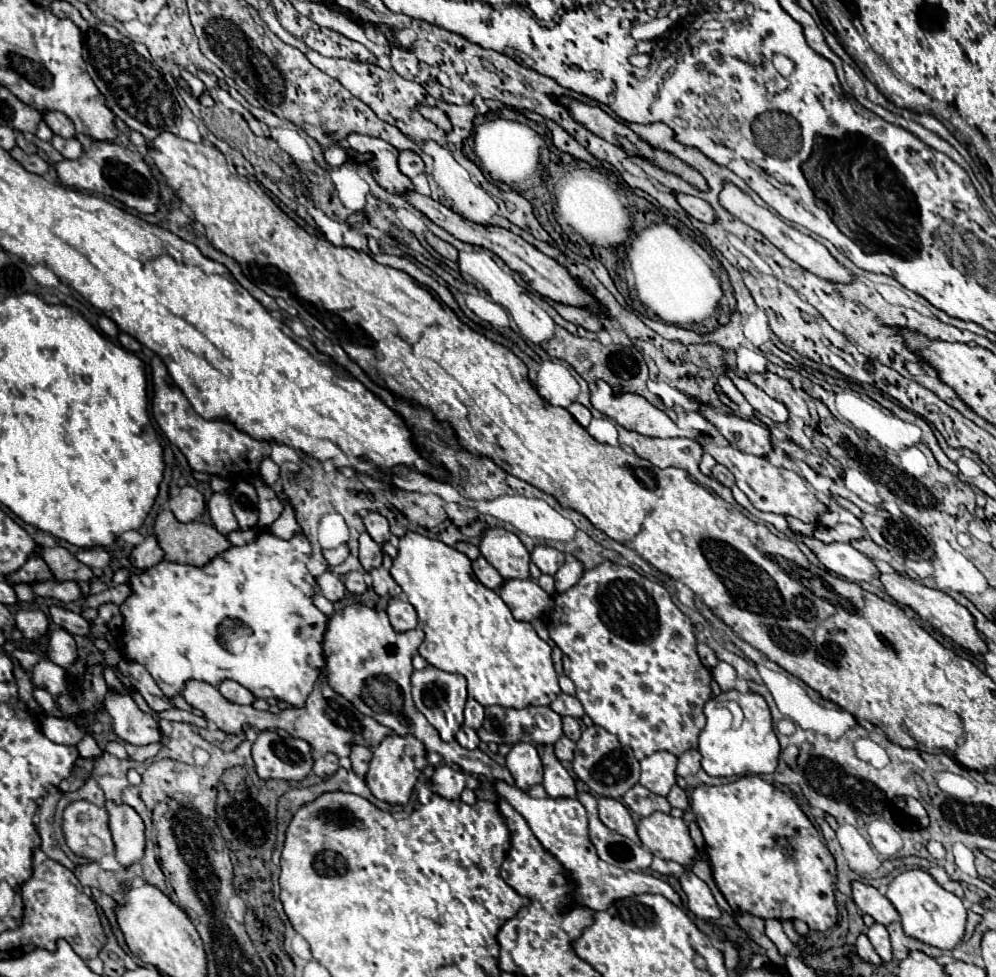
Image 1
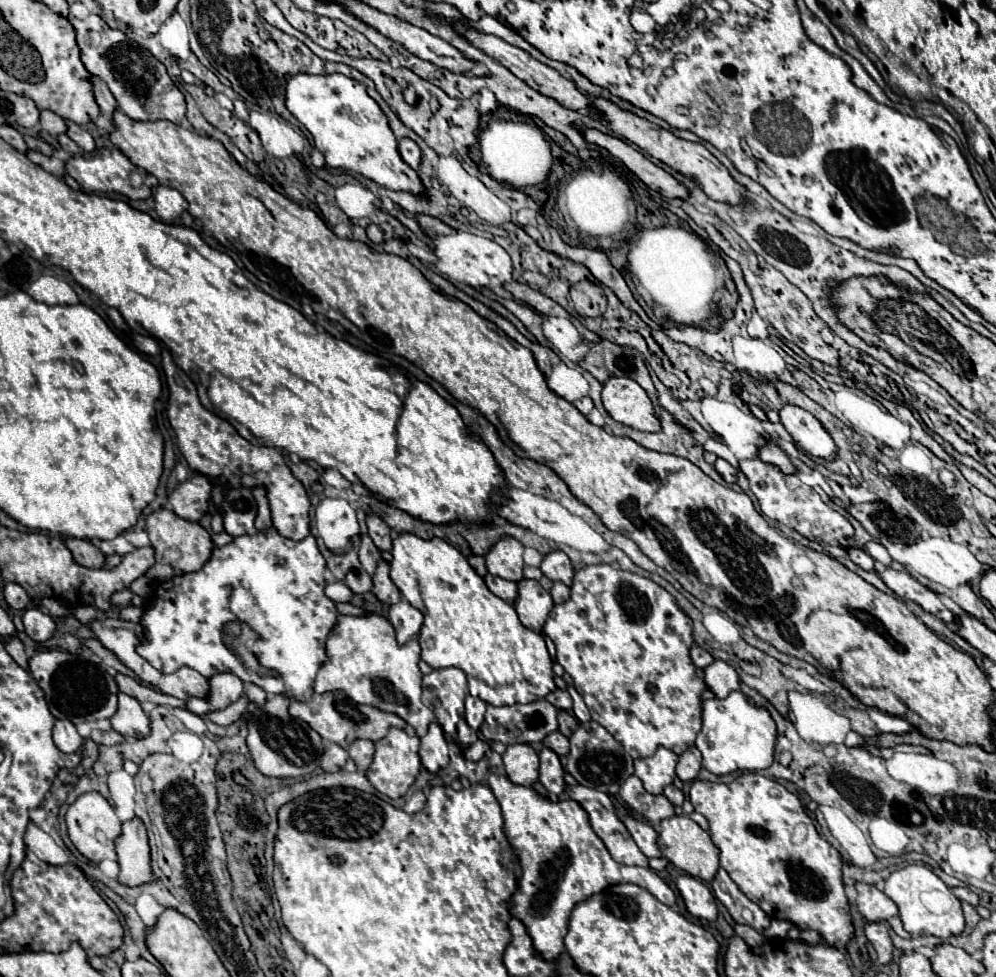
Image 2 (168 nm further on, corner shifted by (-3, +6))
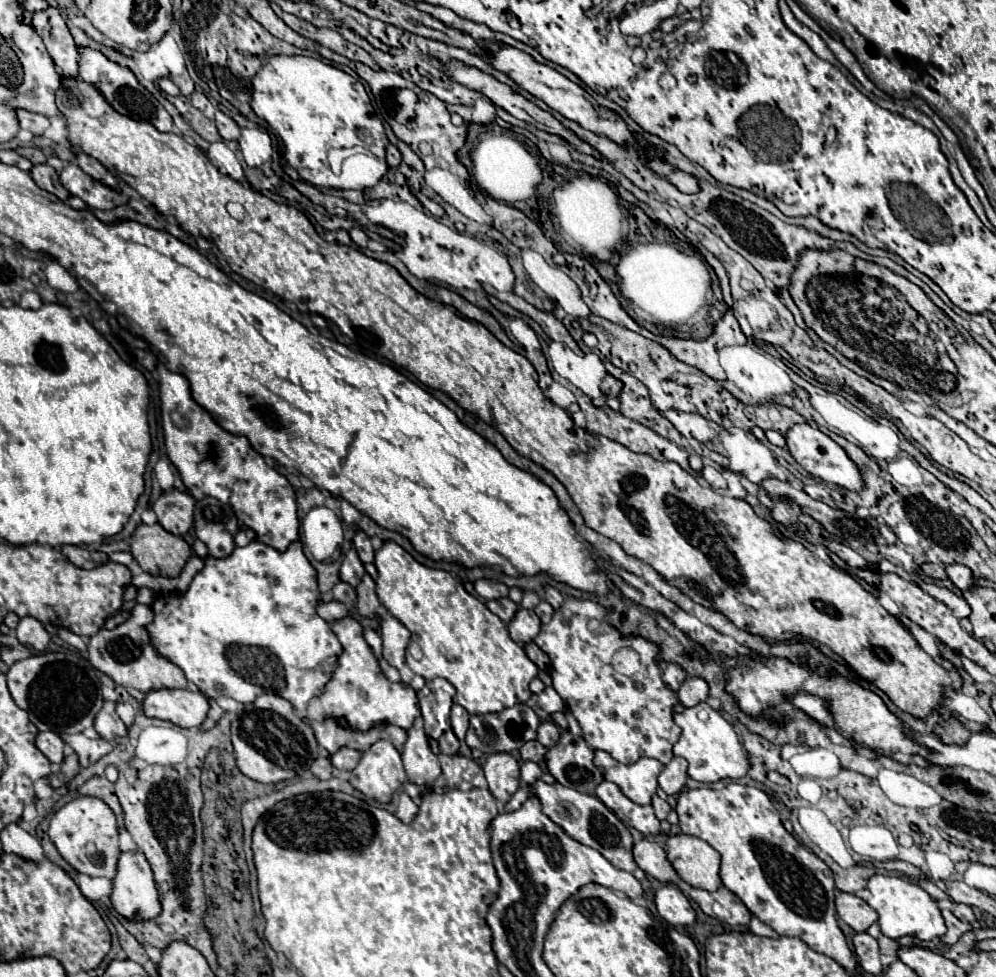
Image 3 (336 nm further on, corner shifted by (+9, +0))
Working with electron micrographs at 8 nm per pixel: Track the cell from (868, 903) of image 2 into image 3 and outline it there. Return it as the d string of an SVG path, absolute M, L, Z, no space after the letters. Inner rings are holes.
M842 891L836 893L836 913L856 933L866 931L872 923L878 921L878 913L864 899Z

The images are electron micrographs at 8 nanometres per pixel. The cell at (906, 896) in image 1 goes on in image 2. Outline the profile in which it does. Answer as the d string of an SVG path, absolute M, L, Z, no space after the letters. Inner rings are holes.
M910 863L894 871L886 879L884 893L898 905L900 919L910 935L934 935L940 939L948 939L964 931L964 913L960 899L926 865Z

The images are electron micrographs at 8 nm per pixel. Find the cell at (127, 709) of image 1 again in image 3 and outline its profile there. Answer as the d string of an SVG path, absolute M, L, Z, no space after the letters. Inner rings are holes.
M104 701L104 707L100 709L100 713L94 719L94 729L98 731L98 735L106 741L112 739L120 739L126 737L126 725L122 723L122 719L116 715L116 705L112 701Z

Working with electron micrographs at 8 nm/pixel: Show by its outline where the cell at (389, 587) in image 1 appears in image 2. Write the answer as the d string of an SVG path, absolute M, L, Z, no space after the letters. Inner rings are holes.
M384 559L378 561L378 569L376 569L372 581L374 581L374 589L372 591L382 603L392 605L392 603L400 601L400 591L390 579L390 563L388 561L384 561Z

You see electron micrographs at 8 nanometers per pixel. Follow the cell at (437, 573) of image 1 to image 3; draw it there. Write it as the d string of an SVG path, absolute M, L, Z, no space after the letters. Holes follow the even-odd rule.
M386 541L382 549L376 551L374 565L378 569L376 595L380 603L412 633L406 649L406 663L416 675L422 675L426 681L436 677L448 679L456 689L454 703L462 705L470 715L496 713L524 703L532 695L528 685L538 675L538 667L528 659L524 649L510 639L506 625L490 613L480 599L466 593L466 589L450 573L420 565L394 541Z

